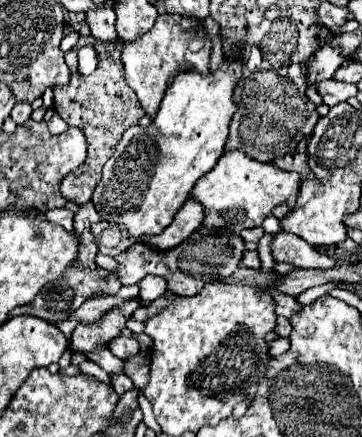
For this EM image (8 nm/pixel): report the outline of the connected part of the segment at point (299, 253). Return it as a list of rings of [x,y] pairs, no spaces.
[[[287,233],[275,235],[271,251],[275,261],[285,261],[299,269],[333,269],[337,265],[337,261],[331,259],[329,255],[319,253],[315,247],[307,247],[303,239]]]

